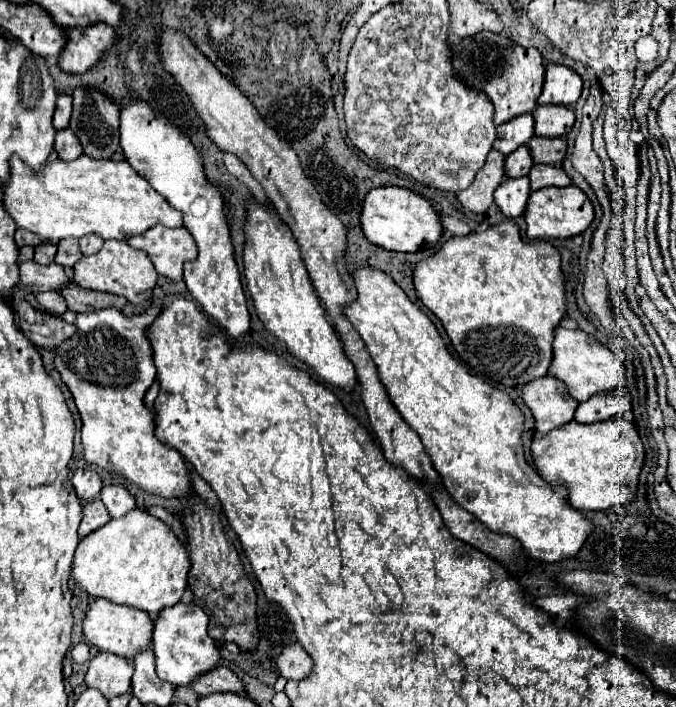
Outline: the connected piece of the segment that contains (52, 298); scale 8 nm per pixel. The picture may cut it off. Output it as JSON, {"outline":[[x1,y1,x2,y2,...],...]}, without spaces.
{"outline":[[47,291,47,293,37,293,37,301,41,303,41,307,47,313,55,313,55,315,63,315,67,311,67,303,65,299,57,293,57,291]]}

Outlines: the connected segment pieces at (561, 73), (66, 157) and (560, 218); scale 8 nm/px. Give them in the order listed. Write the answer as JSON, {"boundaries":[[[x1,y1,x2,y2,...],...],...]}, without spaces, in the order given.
{"boundaries":[[[549,63,545,69,545,85,537,99,537,105,573,105,579,99,581,89,583,81,577,71,559,63]],[[63,129,55,137,55,151,61,161,73,161,77,159,83,151,79,145,79,139,71,133,71,129]],[[545,187,533,191,525,209,529,239,569,239,581,235,593,221,593,205,587,195,575,187]]]}

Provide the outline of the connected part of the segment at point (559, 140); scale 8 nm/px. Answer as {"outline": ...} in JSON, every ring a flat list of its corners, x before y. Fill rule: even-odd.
{"outline":[[533,137,529,141,531,157,535,163,543,165,559,165,567,151,567,141,563,137]]}

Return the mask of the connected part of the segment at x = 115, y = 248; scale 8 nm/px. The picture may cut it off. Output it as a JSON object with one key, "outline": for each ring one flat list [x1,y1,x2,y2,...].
{"outline":[[107,241,99,253,79,259,79,263,73,267,73,281,83,289,107,291,121,295,135,305,141,305,145,301,151,301,151,293,157,285,157,271,151,265,147,253,133,249,125,241]]}

